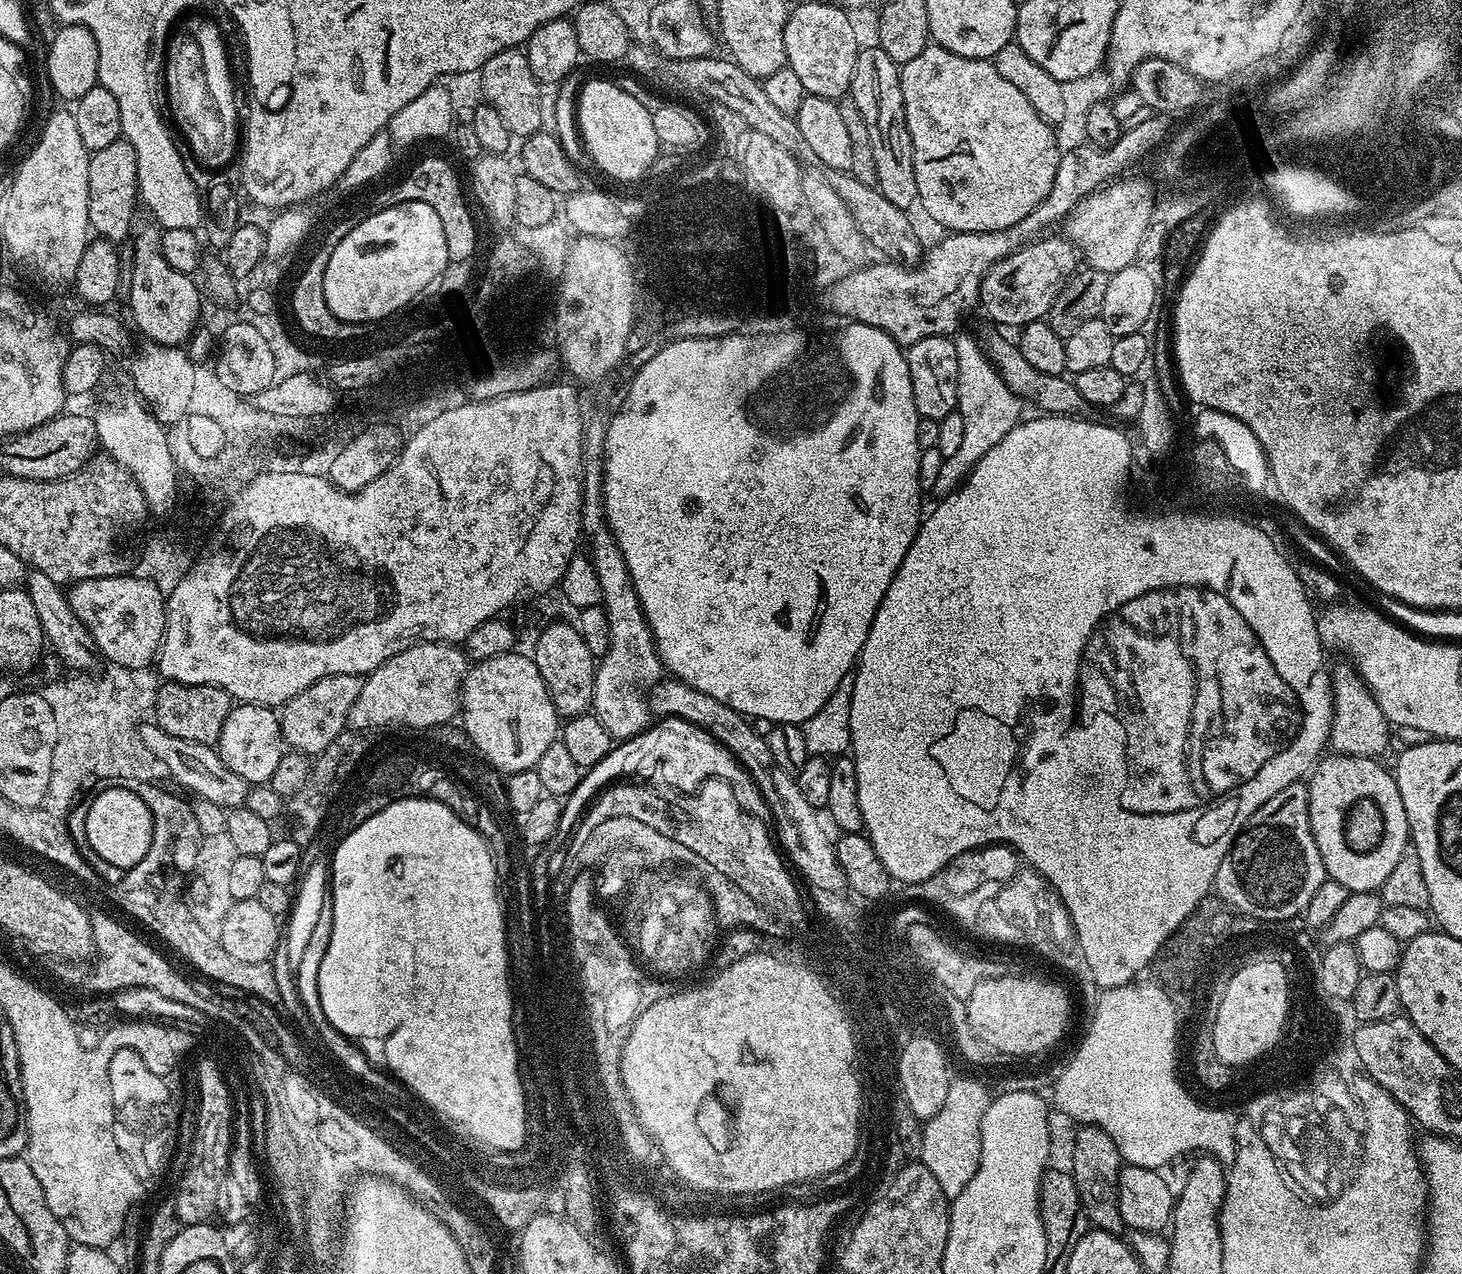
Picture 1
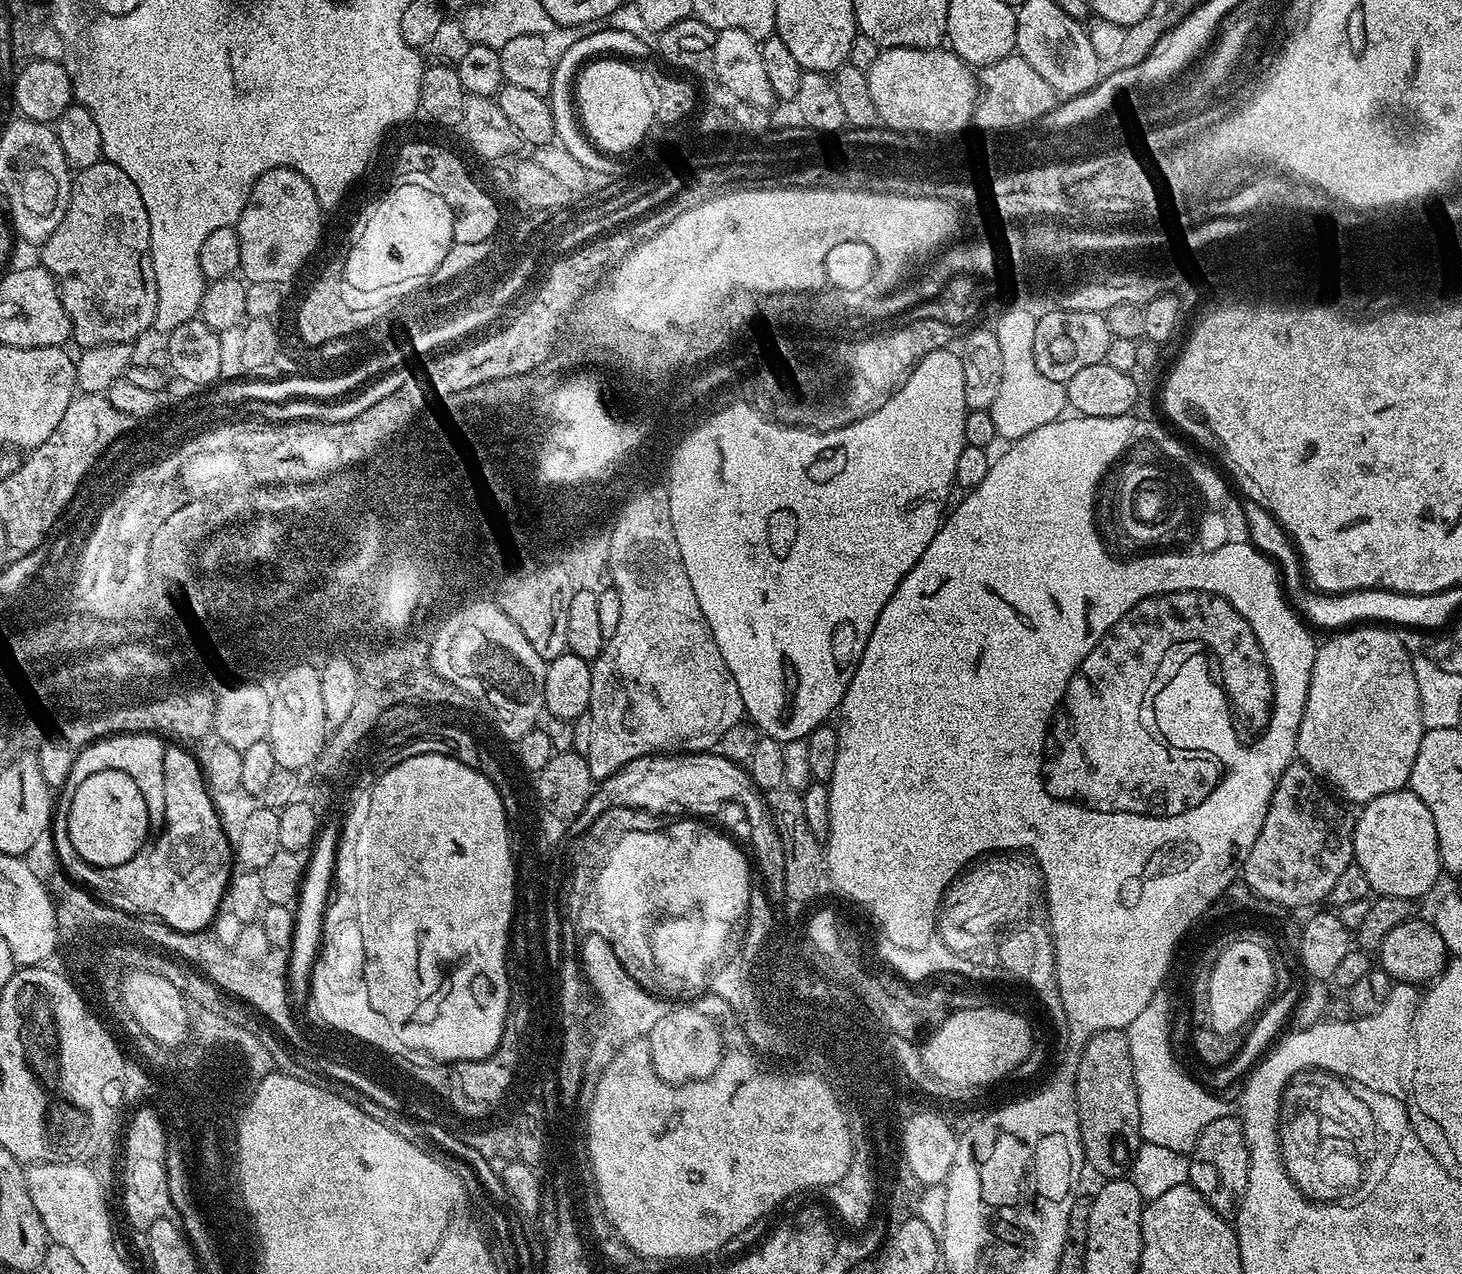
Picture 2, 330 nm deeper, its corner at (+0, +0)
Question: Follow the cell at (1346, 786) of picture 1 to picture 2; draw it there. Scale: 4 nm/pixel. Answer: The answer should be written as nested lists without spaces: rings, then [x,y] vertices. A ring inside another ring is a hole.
[[[1401,790],[1369,800],[1359,812],[1355,817],[1352,855],[1354,862],[1362,866],[1372,892],[1419,901],[1419,896],[1426,895],[1442,876],[1438,834],[1426,802],[1410,790]]]

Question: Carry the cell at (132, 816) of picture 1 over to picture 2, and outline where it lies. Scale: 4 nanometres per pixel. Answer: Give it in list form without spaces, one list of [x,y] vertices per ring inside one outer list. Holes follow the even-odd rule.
[[[102,770],[98,774],[90,774],[86,782],[74,790],[74,798],[67,801],[68,807],[68,840],[79,859],[98,868],[113,868],[119,864],[128,864],[137,855],[136,852],[144,844],[148,836],[148,819],[150,813],[146,806],[146,798],[142,798],[142,790],[134,783],[130,774],[122,774],[122,770]]]

